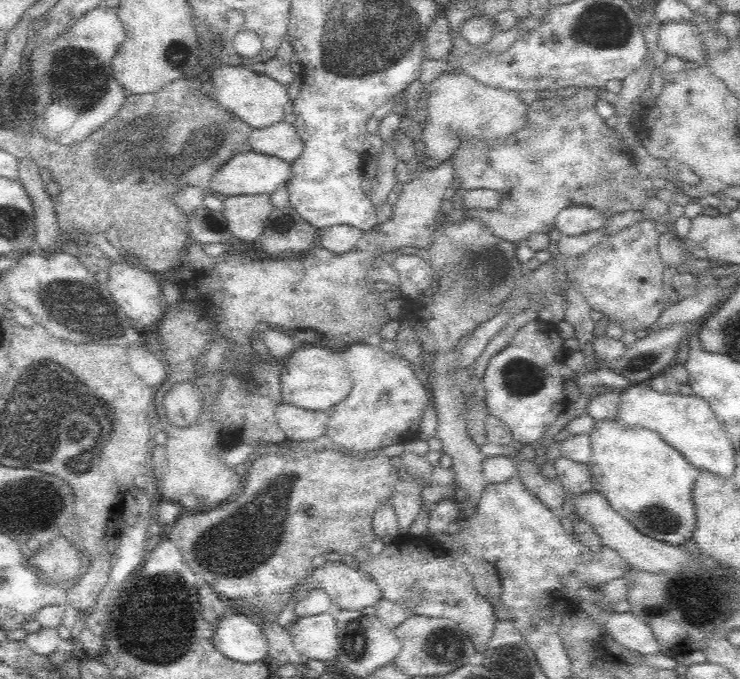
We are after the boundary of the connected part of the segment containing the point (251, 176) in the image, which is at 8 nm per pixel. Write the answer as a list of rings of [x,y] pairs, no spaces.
[[[250,150],[244,154],[236,154],[216,169],[216,172],[210,177],[208,193],[222,198],[243,194],[269,195],[281,184],[286,184],[290,173],[291,164],[289,162]]]

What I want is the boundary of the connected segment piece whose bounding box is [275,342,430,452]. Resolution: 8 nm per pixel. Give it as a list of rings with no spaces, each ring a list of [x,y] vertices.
[[[360,342],[347,344],[341,350],[344,350],[341,353],[347,366],[350,366],[349,373],[354,382],[347,397],[328,409],[330,418],[324,410],[306,410],[291,404],[278,403],[275,414],[276,425],[285,432],[286,440],[292,440],[292,442],[315,440],[327,434],[332,439],[334,448],[340,446],[340,450],[348,452],[376,452],[385,446],[404,443],[415,438],[422,414],[430,404],[430,398],[410,362],[390,352],[386,346],[370,346]]]

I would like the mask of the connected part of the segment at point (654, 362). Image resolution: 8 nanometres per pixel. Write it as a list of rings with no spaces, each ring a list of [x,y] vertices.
[[[683,324],[652,328],[632,346],[625,347],[623,353],[607,367],[627,378],[630,386],[638,385],[638,382],[648,383],[676,359],[676,348],[684,334],[688,334],[688,330]]]

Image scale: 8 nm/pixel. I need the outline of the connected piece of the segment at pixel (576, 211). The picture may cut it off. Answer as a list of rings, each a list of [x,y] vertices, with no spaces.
[[[572,205],[566,206],[557,214],[555,228],[562,235],[578,236],[602,228],[606,220],[609,218],[599,210],[586,205]]]

